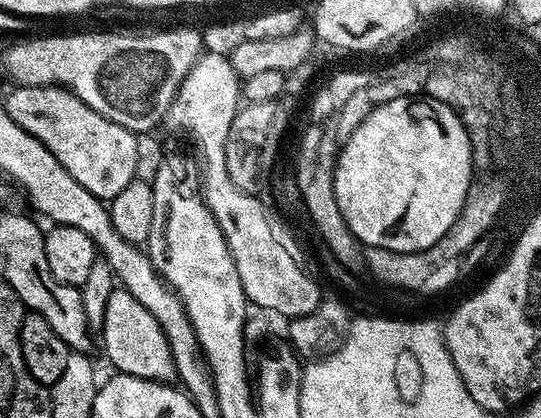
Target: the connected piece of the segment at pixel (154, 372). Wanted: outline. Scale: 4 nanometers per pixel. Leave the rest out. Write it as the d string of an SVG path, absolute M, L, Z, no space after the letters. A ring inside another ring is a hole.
M116 286L109 296L102 339L104 352L117 373L157 380L159 384L172 384L176 380L174 354L170 352L166 334L162 334L162 326L158 326L158 318L122 286Z

